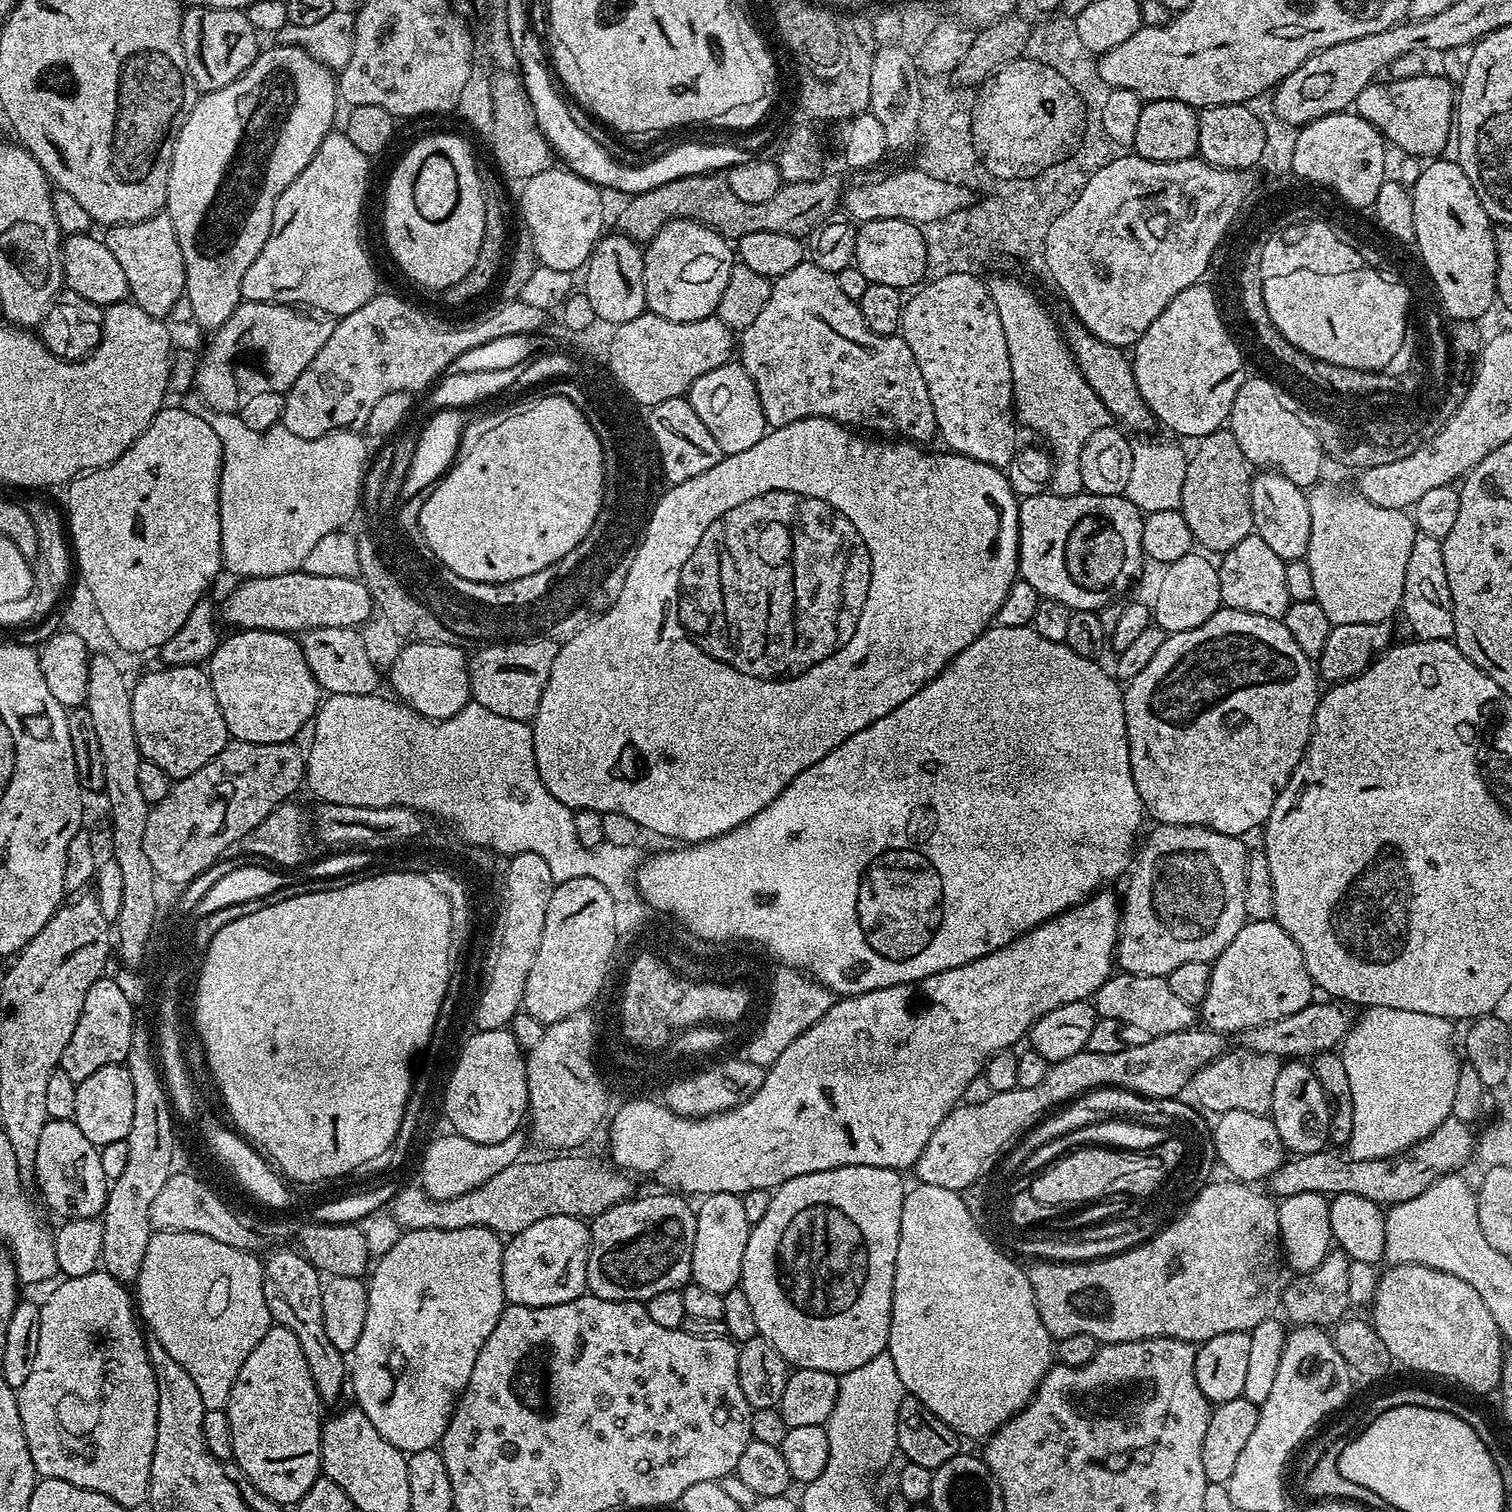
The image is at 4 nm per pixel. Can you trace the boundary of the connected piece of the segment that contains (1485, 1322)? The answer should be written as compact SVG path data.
M1397 1264L1387 1270L1376 1286L1371 1319L1393 1361L1428 1376L1453 1380L1472 1392L1495 1393L1500 1386L1506 1341L1478 1290L1454 1274L1421 1264Z

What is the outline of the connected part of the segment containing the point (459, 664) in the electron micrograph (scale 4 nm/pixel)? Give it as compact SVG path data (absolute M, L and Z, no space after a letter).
M405 643L400 656L390 667L395 695L427 720L445 720L458 714L458 710L470 703L472 695L468 681L469 657L466 652L464 656L464 651L463 647L455 648L449 644Z

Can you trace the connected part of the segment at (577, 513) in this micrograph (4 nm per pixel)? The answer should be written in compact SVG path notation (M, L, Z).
M544 394L544 404L538 404L532 408L532 412L524 412L524 416L516 416L516 420L508 420L508 424L500 424L496 432L488 432L472 456L460 464L460 468L449 468L444 475L444 488L436 492L436 496L428 497L428 508L424 508L424 527L422 531L428 531L428 540L432 540L430 550L442 560L455 574L462 578L470 578L474 582L506 582L514 578L522 578L522 574L534 574L534 570L543 568L551 569L559 563L563 556L570 554L572 550L586 538L588 531L594 526L599 516L599 510L603 506L604 482L600 478L600 456L603 451L599 442L599 436L592 429L591 422L583 416L583 412L576 400L568 400L559 394Z

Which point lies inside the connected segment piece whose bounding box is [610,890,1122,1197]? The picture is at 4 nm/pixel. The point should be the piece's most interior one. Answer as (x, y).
(866, 1086)

